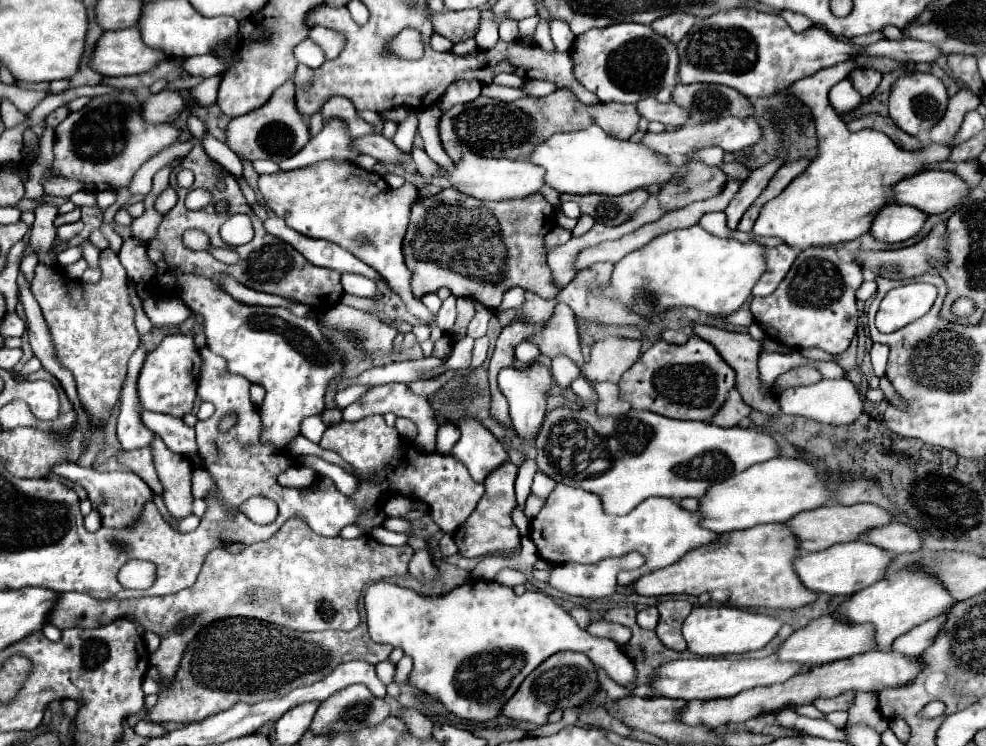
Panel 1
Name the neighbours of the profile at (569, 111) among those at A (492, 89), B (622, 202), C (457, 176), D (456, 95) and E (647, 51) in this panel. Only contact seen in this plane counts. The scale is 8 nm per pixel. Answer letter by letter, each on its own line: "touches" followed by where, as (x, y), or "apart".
A: touches (501, 100)
B: apart
C: touches (489, 156)
D: touches (461, 103)
E: touches (616, 101)

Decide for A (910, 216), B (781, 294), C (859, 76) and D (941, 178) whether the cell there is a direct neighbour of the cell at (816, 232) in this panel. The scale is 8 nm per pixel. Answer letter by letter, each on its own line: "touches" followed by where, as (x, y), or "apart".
A: touches (876, 214)
B: touches (818, 246)
C: touches (852, 70)
D: touches (898, 181)

